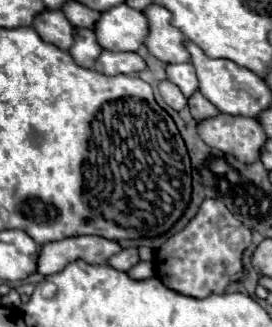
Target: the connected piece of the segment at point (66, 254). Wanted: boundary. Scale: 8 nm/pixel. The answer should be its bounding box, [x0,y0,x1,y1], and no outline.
[37,236,121,276]

